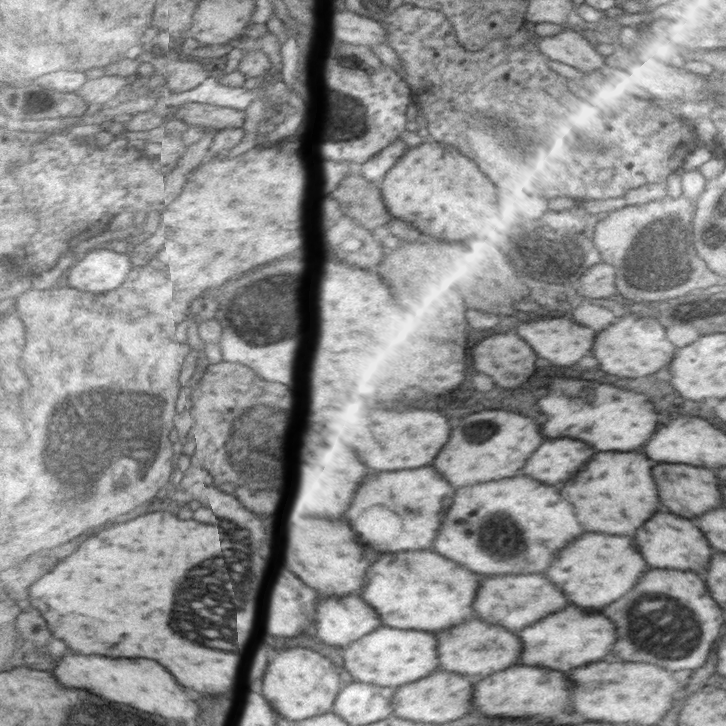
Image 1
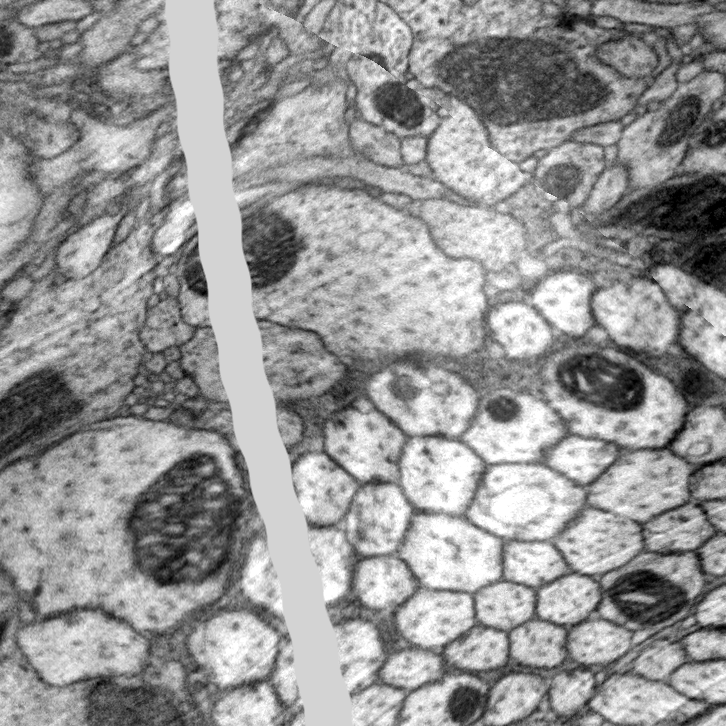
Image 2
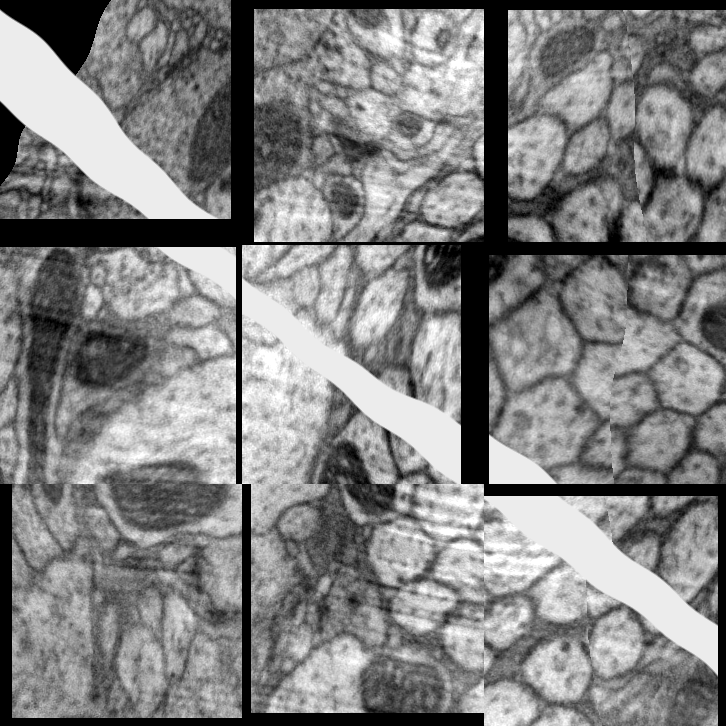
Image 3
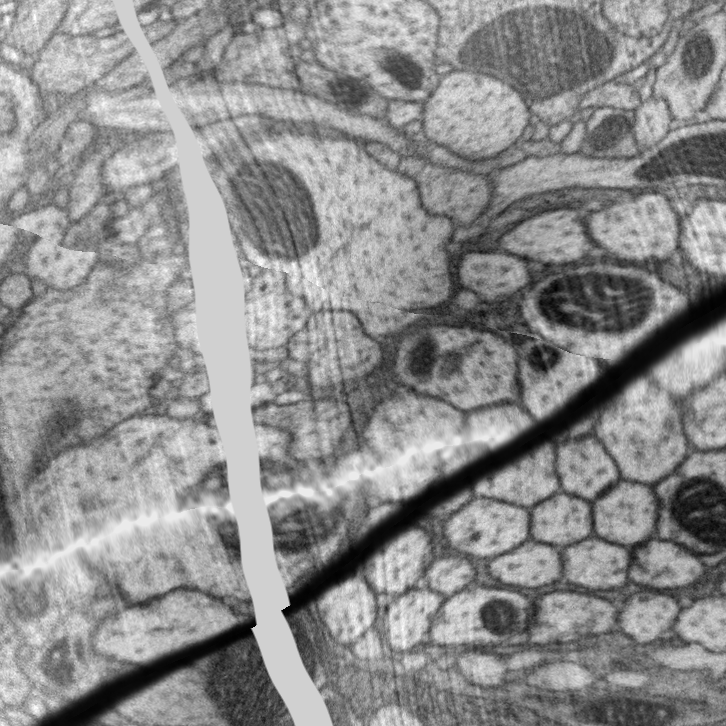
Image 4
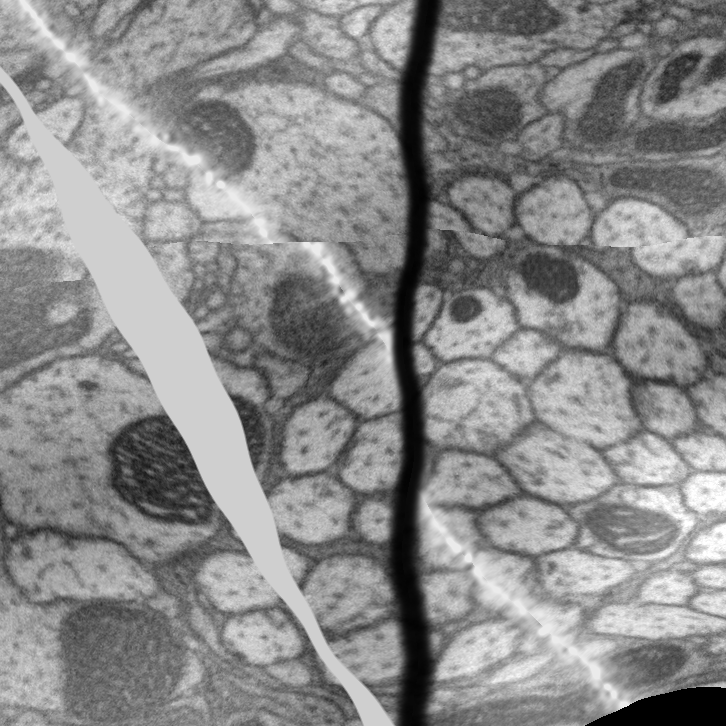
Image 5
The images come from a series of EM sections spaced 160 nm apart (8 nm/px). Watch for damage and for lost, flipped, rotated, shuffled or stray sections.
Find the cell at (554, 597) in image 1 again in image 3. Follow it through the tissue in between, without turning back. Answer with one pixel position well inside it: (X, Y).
(620, 401)

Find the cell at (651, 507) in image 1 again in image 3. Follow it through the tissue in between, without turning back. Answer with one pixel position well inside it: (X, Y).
(602, 306)

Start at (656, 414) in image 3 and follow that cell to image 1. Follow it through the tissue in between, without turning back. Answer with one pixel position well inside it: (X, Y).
(479, 650)

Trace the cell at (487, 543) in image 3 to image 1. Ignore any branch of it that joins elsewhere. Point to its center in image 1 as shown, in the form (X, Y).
(419, 591)

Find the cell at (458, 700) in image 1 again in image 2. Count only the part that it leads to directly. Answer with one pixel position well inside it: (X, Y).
(484, 648)

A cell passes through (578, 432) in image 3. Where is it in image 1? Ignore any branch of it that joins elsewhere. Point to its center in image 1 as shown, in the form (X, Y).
(513, 526)

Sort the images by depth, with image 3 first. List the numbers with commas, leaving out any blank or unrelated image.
3, 4, 2, 5, 1

